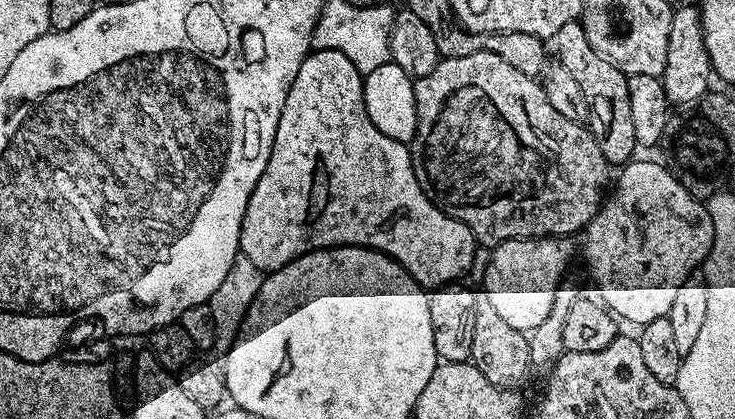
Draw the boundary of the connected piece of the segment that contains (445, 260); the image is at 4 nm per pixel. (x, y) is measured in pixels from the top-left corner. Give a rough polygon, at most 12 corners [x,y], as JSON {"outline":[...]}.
{"outline":[[338,50],[304,59],[240,251],[385,252],[448,286],[472,231],[418,186]]}

